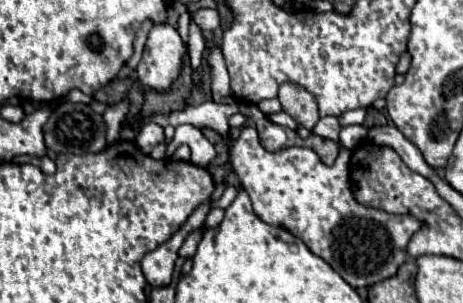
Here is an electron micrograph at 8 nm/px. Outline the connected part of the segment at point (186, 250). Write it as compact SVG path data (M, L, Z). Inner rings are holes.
M197 229L189 234L182 247L178 251L180 257L193 256L196 252L198 243L200 242L203 232Z

